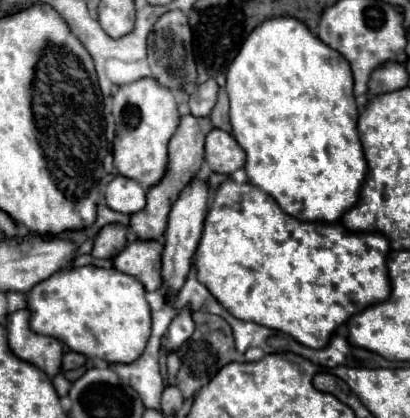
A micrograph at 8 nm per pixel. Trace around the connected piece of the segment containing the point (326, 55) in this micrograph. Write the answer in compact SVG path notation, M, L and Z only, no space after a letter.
M293 16L267 18L243 40L239 54L227 68L225 90L231 104L233 136L247 154L249 182L273 196L283 212L305 222L337 222L357 204L367 162L357 136L359 110L353 96L351 68L337 50L323 44Z

